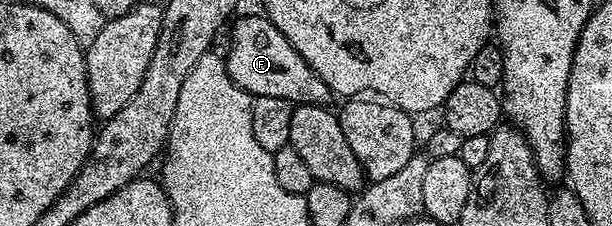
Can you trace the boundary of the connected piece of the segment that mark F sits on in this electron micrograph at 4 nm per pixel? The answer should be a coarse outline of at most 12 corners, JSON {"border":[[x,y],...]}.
{"border":[[237,16],[224,58],[255,98],[332,92],[267,16]]}

